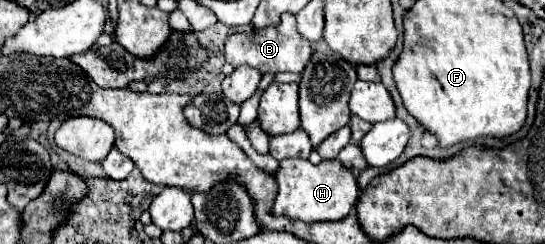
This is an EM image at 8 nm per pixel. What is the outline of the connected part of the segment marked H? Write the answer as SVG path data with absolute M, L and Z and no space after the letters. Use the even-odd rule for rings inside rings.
M286 159L280 161L280 169L274 177L278 181L274 215L286 215L290 219L300 219L306 223L344 219L360 197L356 175L350 169L344 169L338 159L320 161L318 165L312 165L308 159Z

